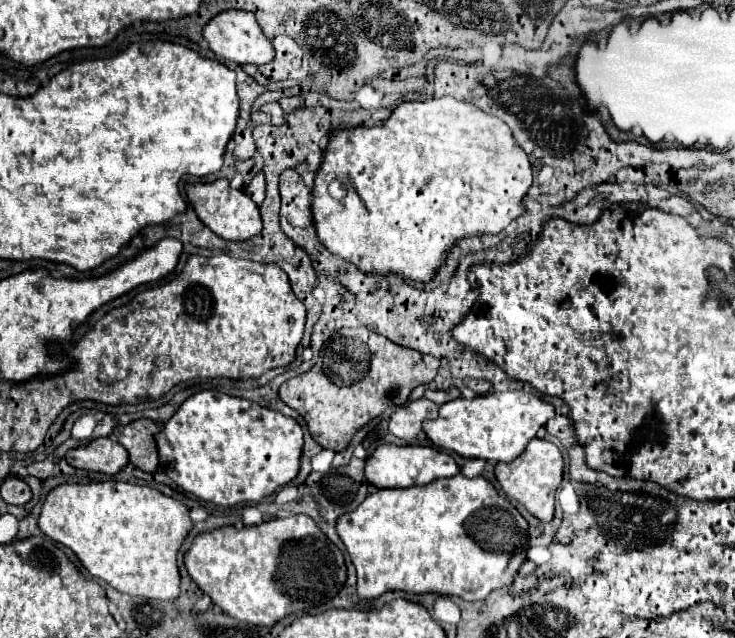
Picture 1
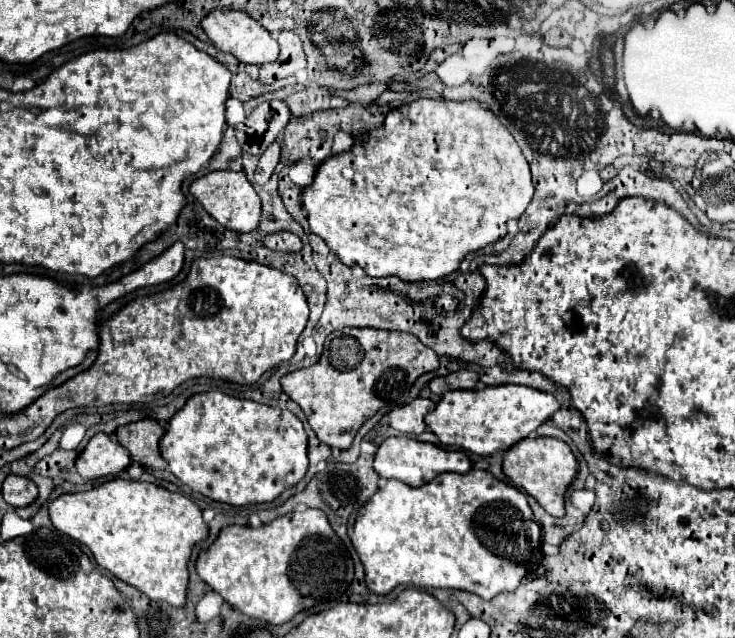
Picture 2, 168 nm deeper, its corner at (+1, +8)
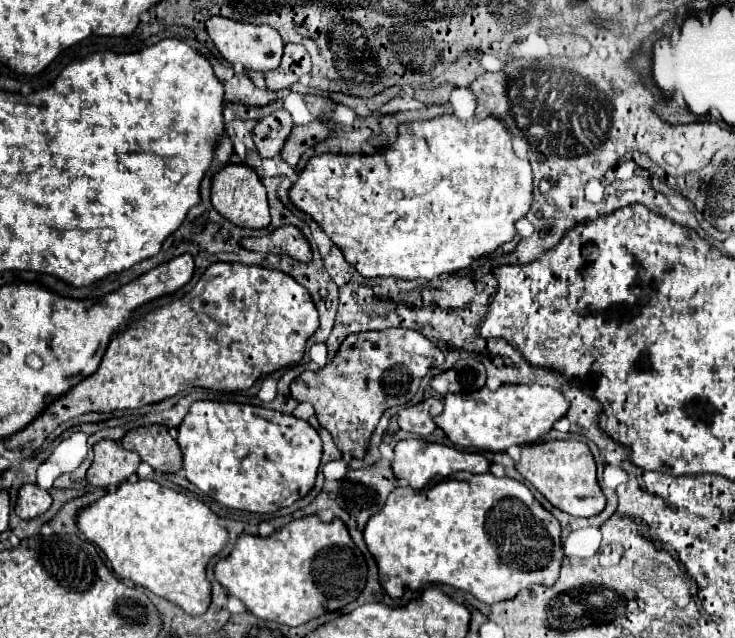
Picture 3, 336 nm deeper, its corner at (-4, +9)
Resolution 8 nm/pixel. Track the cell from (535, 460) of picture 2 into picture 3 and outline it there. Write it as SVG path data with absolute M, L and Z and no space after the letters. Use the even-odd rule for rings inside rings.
M550 440L522 448L516 470L556 508L572 516L596 516L606 506L606 496L596 478L596 462L590 448L576 440Z

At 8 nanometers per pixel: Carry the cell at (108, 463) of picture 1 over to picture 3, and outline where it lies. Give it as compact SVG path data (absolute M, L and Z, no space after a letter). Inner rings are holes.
M100 440L94 444L94 462L86 474L90 486L108 488L122 484L128 476L136 474L140 466L140 456L128 452L122 444L114 440Z

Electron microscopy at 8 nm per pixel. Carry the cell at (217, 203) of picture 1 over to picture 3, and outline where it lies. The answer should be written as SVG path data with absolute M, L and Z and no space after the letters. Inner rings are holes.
M226 164L212 178L212 204L232 224L240 228L266 228L270 224L266 188L258 174L246 164Z

